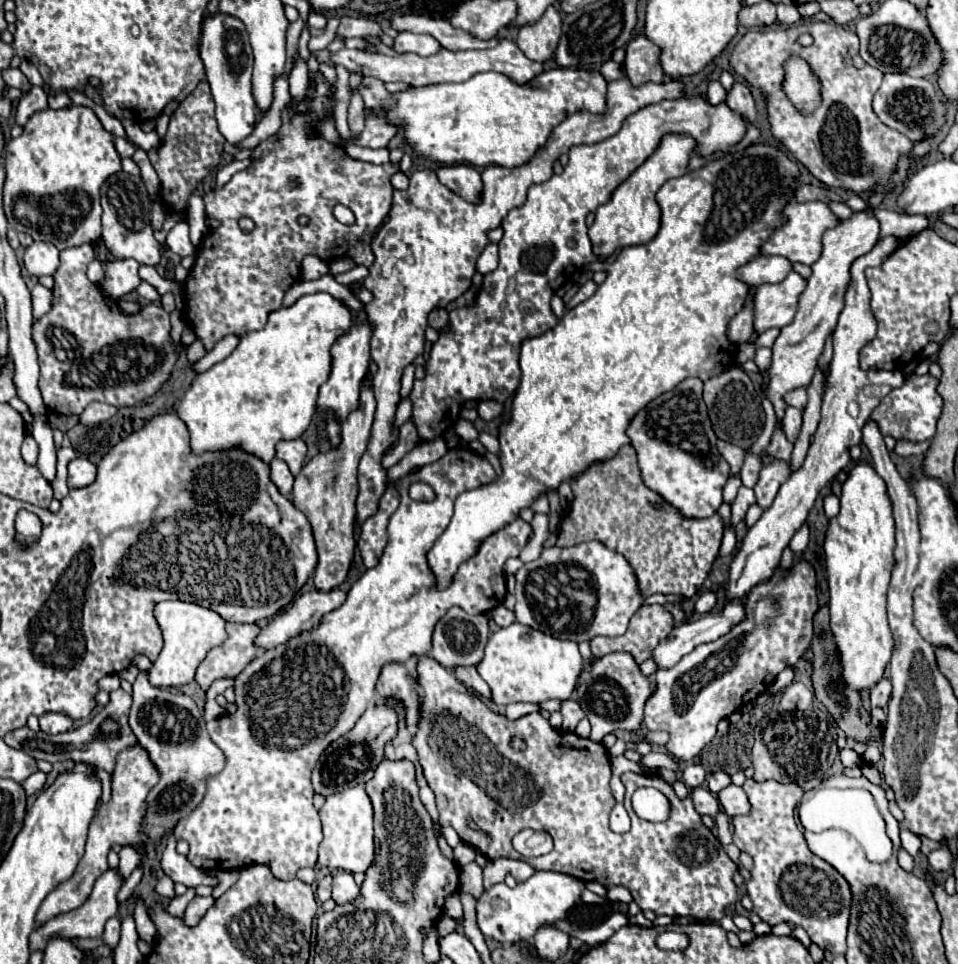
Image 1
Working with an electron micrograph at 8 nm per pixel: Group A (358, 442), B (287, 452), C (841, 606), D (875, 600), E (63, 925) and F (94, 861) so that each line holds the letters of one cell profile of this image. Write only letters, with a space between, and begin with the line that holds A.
A
B
C D
E
F

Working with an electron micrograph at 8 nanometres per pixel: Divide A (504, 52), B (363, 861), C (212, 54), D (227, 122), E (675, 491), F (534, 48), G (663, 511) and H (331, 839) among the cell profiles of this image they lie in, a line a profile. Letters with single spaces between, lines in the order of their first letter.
A
B H
C D
E
F
G

